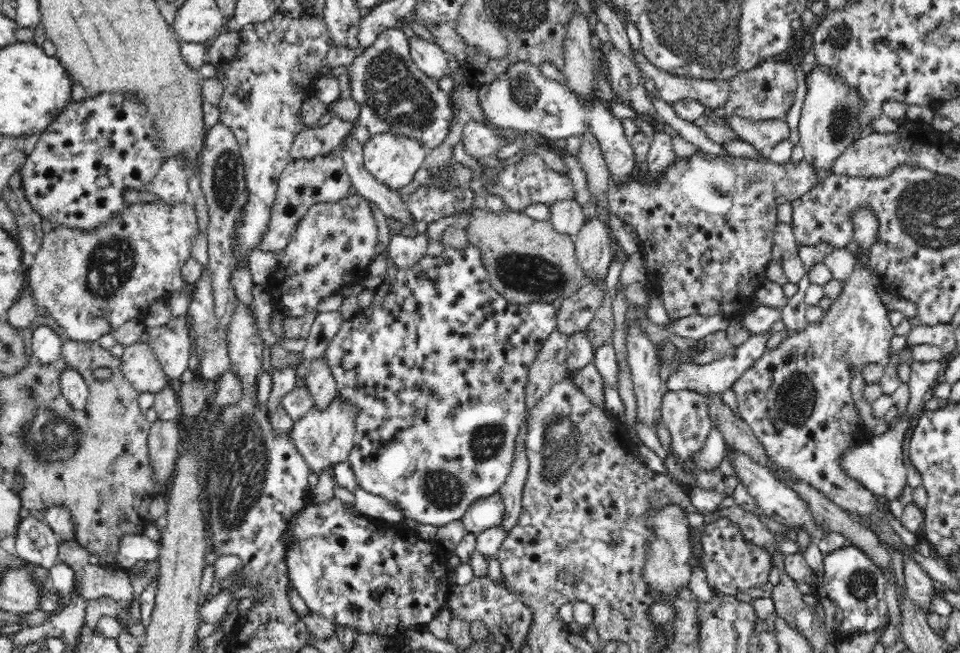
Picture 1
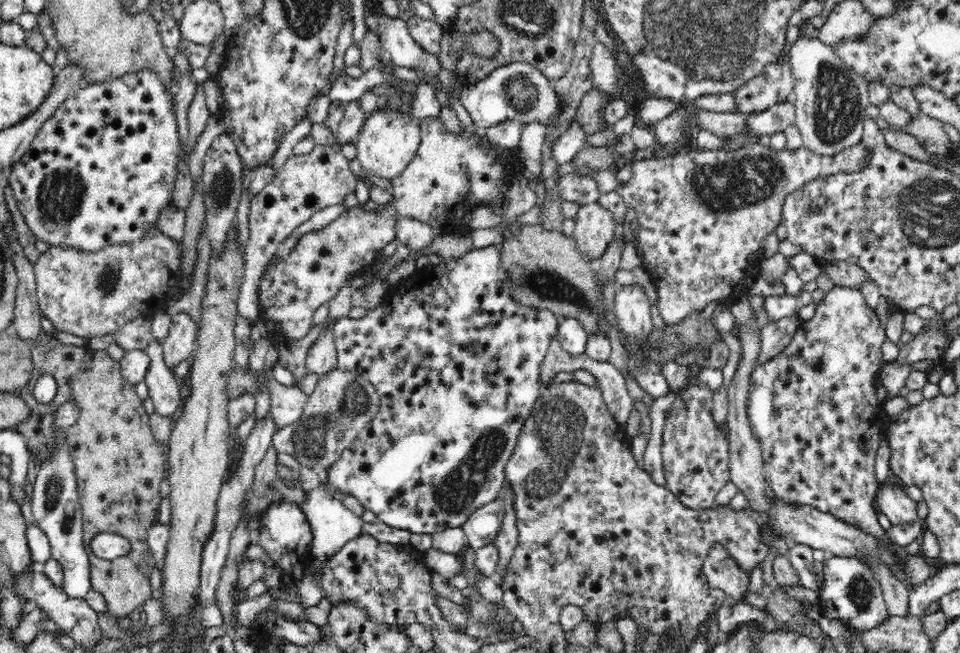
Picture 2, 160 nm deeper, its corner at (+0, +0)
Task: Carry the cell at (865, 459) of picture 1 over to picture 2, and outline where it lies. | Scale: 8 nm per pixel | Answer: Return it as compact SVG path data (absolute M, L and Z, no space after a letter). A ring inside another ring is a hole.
M895 481L882 485L877 493L876 508L888 517L891 526L910 524L919 520L917 502L906 494L904 487Z

